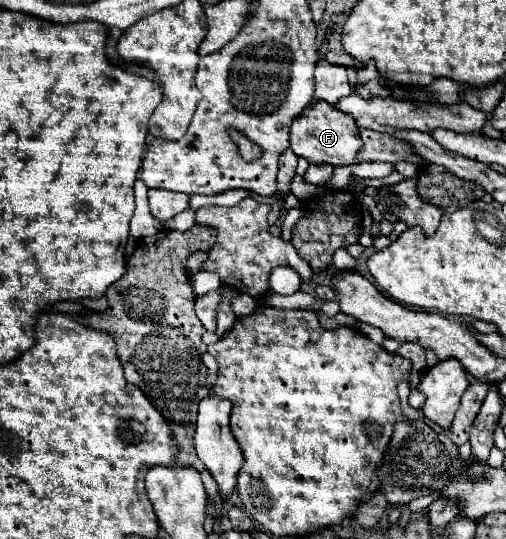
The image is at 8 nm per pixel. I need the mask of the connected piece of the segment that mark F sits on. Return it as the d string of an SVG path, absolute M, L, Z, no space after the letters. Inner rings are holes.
M316 101L308 105L292 121L290 129L290 149L298 157L306 157L310 163L330 163L330 165L350 165L356 163L356 151L362 147L360 131L348 113L342 113L326 101Z

